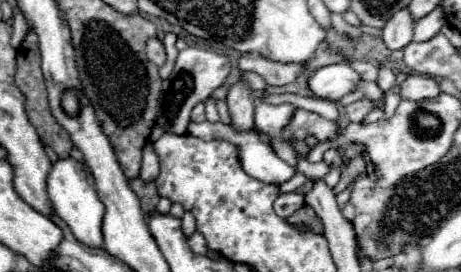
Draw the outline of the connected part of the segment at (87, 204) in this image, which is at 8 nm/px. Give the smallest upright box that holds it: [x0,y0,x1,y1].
[47,158,105,248]

